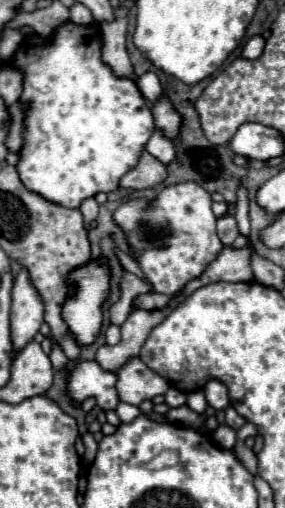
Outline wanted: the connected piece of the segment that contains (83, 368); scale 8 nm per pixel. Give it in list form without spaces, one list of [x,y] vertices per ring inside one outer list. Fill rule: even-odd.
[[[78,361],[68,383],[68,393],[82,403],[86,397],[96,397],[96,405],[104,411],[116,409],[120,403],[116,393],[116,375],[98,367],[96,361]]]

